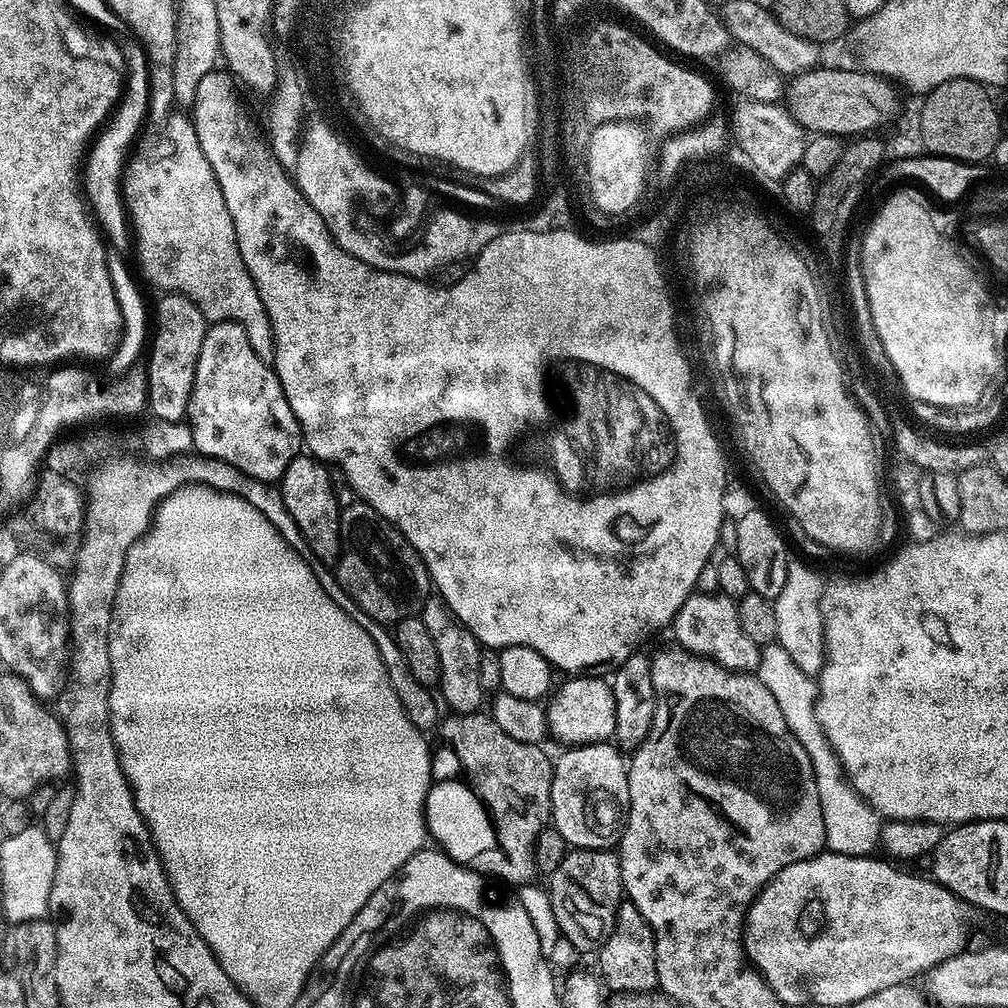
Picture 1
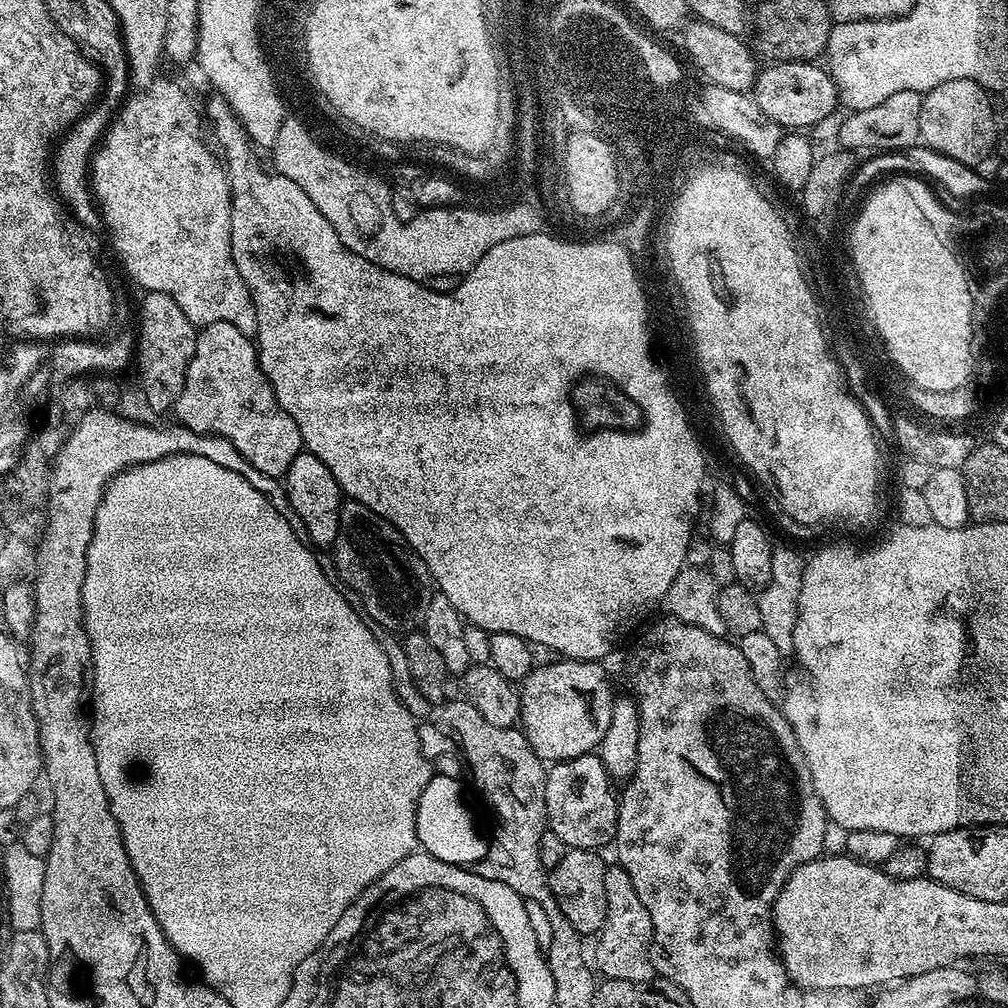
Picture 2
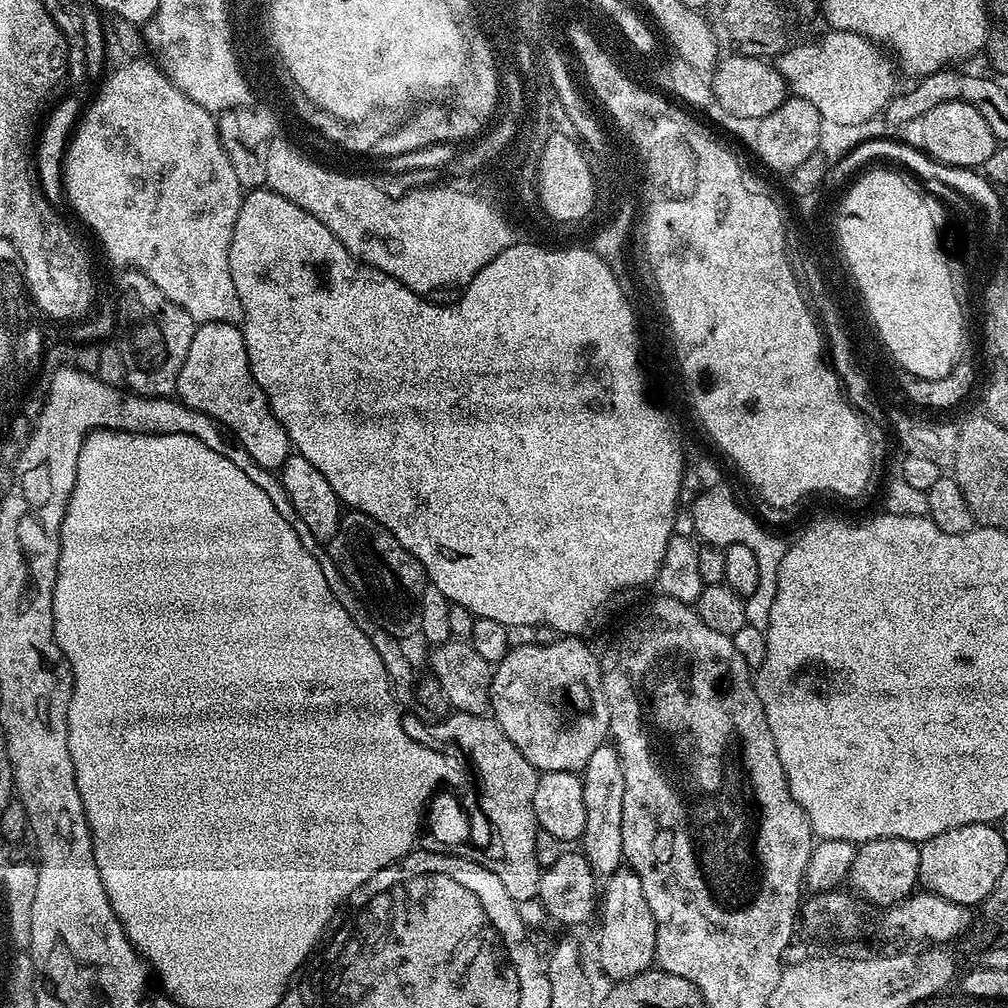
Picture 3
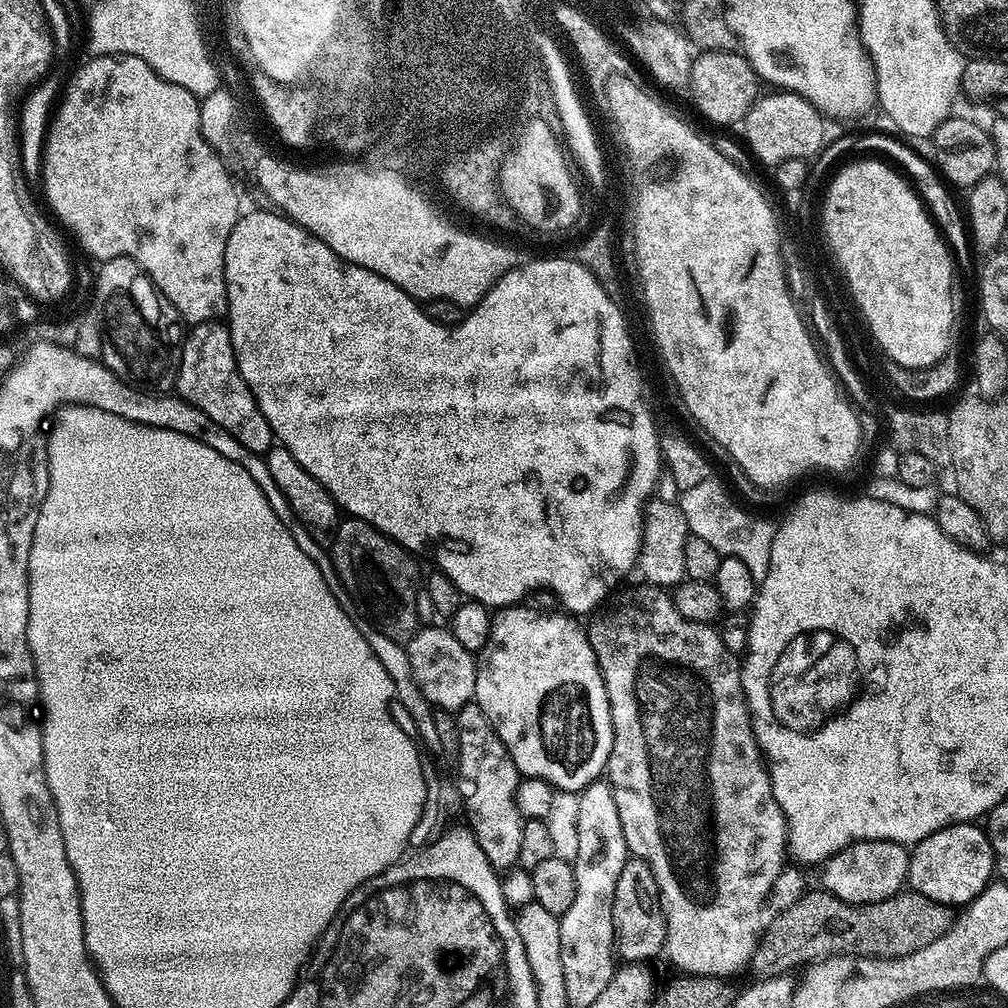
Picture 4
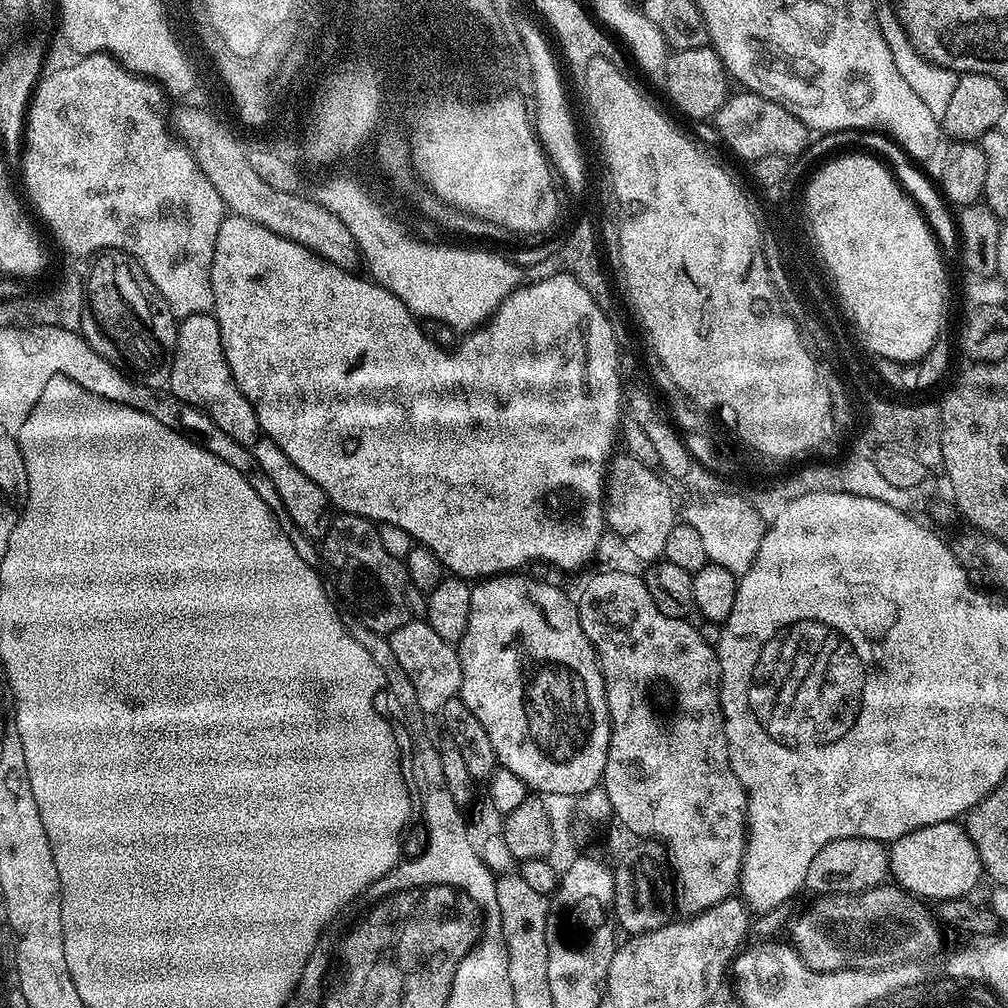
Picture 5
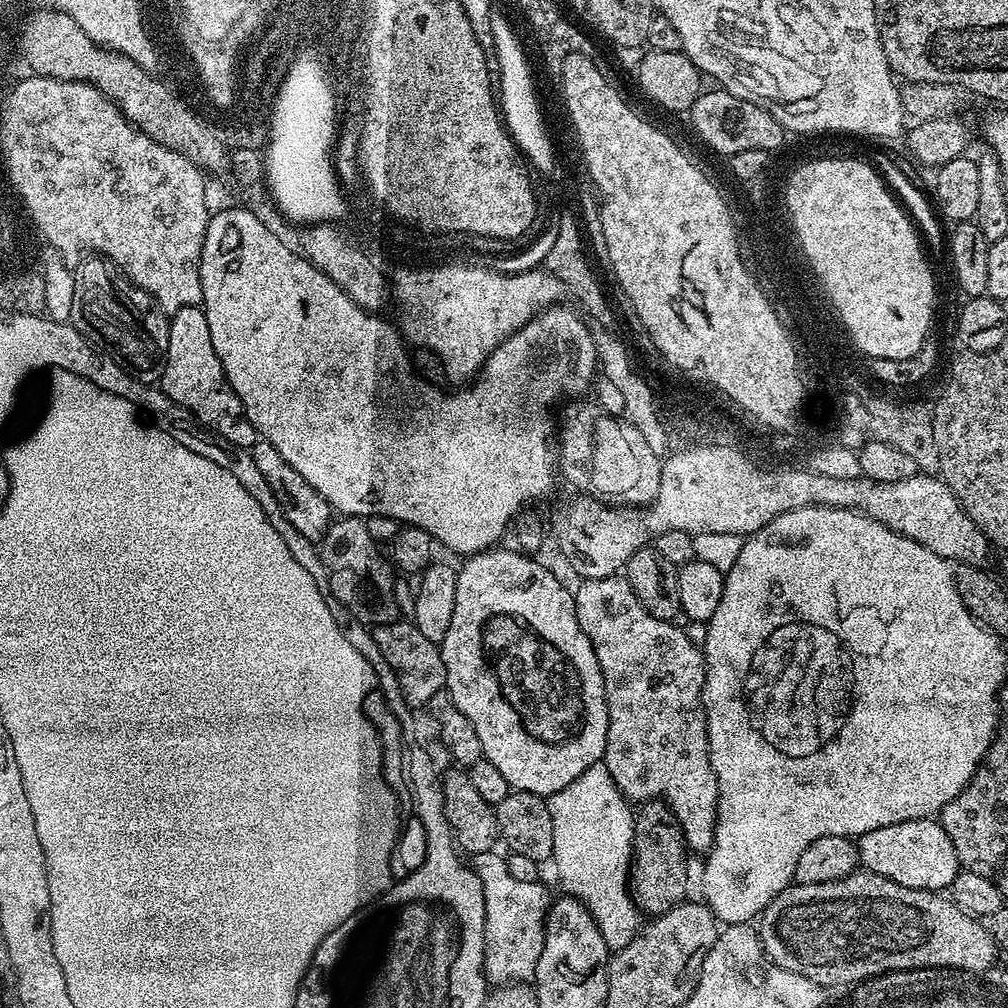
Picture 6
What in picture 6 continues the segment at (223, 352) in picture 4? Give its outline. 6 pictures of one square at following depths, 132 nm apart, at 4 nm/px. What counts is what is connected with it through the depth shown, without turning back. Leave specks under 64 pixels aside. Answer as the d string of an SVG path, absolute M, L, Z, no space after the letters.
M203 307L183 308L171 313L168 333L170 342L166 366L158 381L158 388L165 392L161 393L175 407L177 404L185 408L209 433L215 434L225 444L245 450L253 448L258 439L256 431L246 418L240 399L224 379L222 362L218 362L218 354L214 354L214 342L210 342L210 325L206 322Z

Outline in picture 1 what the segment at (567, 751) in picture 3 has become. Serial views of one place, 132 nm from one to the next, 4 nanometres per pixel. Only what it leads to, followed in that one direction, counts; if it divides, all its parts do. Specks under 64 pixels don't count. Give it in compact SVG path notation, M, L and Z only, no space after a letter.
M576 674L565 679L568 681L561 688L559 685L554 695L547 701L549 731L553 737L557 736L564 746L603 744L615 737L612 686L607 679L599 680L596 676L599 675Z

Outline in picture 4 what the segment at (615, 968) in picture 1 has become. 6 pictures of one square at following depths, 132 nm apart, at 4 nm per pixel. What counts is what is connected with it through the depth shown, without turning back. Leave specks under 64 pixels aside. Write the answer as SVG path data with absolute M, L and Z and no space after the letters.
M629 858L618 874L618 890L614 890L614 938L616 939L615 955L624 962L648 962L663 953L666 942L666 922L660 905L658 882L644 860Z

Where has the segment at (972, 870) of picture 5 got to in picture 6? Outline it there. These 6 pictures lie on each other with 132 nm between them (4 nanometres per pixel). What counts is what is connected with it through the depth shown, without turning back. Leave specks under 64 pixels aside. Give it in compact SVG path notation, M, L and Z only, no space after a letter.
M939 819L907 820L894 826L882 826L859 837L859 863L879 876L898 882L898 886L910 886L927 892L951 889L954 878L962 870L960 859L950 842L950 834Z

